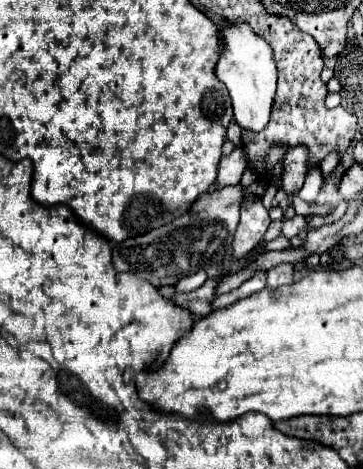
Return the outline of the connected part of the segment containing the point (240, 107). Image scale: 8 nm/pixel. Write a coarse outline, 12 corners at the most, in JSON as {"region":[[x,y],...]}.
{"region":[[247,22],[219,26],[215,66],[245,130],[267,126],[275,56]]}

